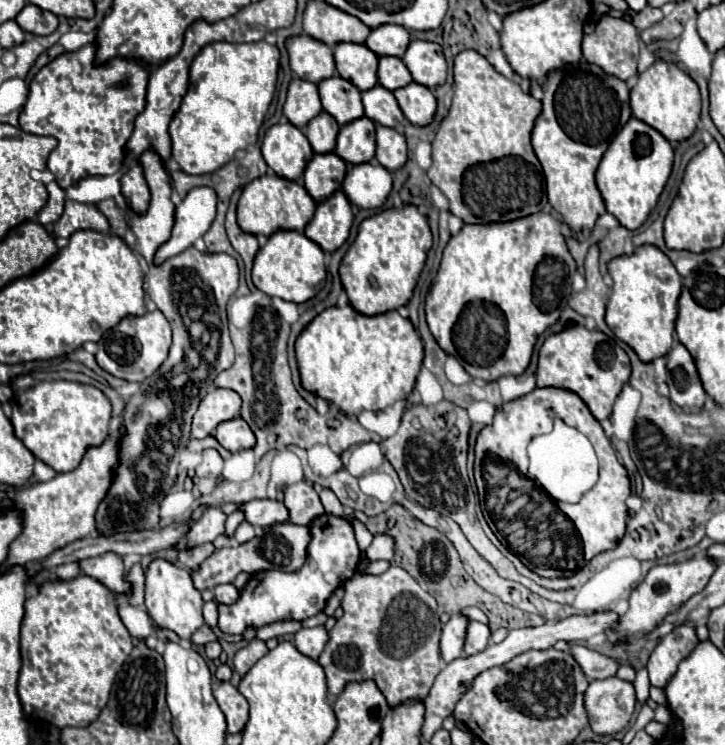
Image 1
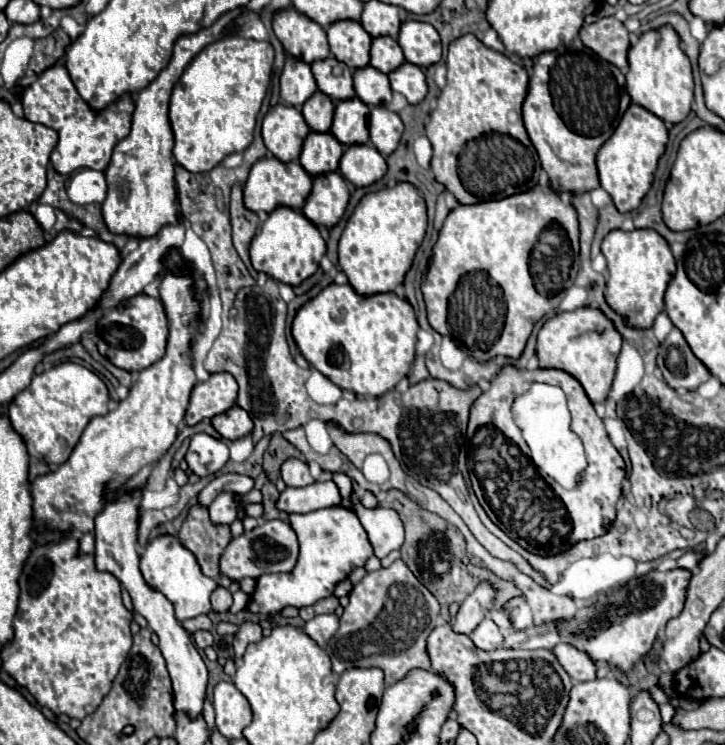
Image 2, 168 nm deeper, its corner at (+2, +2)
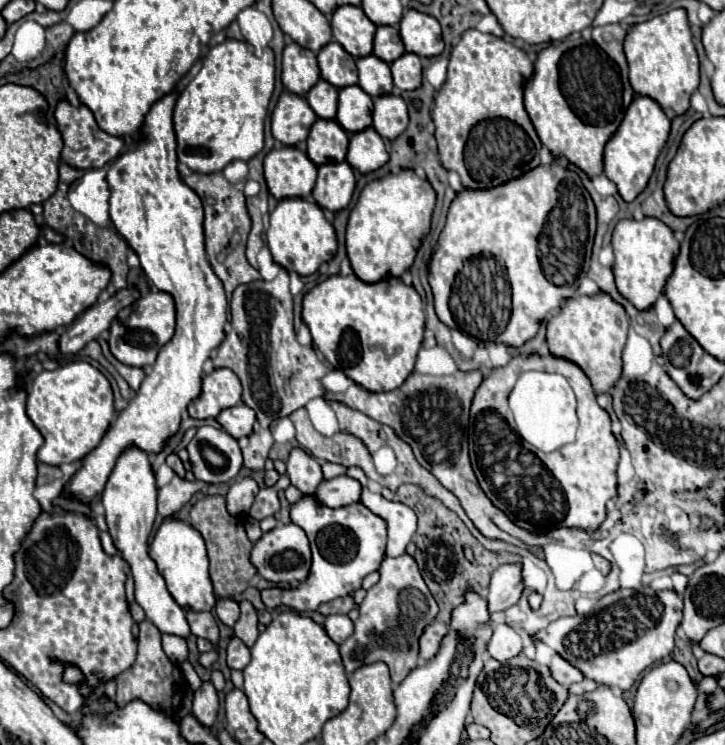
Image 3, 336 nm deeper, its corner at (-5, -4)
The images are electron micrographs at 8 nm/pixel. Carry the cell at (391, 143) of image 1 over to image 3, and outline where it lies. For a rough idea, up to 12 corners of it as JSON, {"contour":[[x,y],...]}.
{"contour":[[398,95],[374,99],[374,129],[396,139],[408,125]]}

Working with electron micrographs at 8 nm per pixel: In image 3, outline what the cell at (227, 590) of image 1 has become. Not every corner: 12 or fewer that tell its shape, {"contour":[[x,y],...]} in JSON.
{"contour":[[218,599],[218,619],[234,627],[240,607],[234,599]]}

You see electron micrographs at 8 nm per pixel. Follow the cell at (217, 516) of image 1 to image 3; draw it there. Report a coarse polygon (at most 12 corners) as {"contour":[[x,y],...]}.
{"contour":[[252,477],[234,481],[226,495],[232,515],[246,515],[260,487]]}

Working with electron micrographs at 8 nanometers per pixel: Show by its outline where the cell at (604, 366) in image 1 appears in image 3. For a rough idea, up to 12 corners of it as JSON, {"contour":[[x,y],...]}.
{"contour":[[602,291],[564,299],[550,353],[606,393],[622,375],[628,315]]}

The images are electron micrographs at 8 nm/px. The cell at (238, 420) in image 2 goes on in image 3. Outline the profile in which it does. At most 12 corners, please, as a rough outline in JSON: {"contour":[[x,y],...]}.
{"contour":[[248,405],[216,417],[234,439],[252,433],[256,415]]}

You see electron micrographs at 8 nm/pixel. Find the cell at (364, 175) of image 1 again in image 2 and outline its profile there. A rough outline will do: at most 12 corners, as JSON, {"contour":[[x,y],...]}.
{"contour":[[349,145],[339,163],[355,187],[369,187],[387,173],[373,145]]}

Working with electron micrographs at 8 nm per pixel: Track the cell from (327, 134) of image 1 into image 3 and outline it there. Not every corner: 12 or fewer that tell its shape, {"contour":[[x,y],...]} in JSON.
{"contour":[[320,79],[306,95],[320,119],[334,119],[338,89]]}

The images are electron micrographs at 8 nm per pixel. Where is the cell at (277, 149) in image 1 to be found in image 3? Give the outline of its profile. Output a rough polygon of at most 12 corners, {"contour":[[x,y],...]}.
{"contour":[[284,91],[272,111],[272,135],[282,145],[306,141],[316,113]]}

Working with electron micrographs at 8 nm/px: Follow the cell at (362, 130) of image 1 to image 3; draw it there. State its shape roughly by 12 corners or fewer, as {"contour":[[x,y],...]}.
{"contour":[[342,87],[336,121],[356,133],[372,125],[372,97]]}

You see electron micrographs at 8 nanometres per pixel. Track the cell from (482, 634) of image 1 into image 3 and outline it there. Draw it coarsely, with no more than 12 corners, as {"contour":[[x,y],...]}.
{"contour":[[496,625],[488,653],[504,661],[522,653],[522,637],[508,625]]}

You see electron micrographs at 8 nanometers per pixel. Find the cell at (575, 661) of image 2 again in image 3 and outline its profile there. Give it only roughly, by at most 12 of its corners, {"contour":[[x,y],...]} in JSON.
{"contour":[[554,655],[548,669],[560,685],[578,683],[584,679],[560,655]]}

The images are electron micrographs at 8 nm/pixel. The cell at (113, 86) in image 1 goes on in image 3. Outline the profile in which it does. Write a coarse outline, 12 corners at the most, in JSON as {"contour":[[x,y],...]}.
{"contour":[[58,103],[62,159],[104,167],[124,139],[106,137],[84,105]]}

